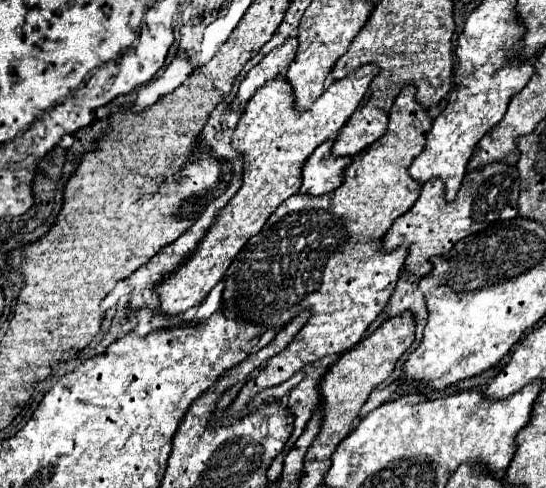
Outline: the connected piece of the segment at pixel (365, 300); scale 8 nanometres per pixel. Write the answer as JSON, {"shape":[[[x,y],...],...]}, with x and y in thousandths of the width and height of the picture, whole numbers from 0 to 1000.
{"shape":[[[742,178],[712,227],[712,256],[705,277],[698,277],[687,293],[647,322],[639,342],[632,342],[628,375],[614,391],[588,404],[551,395],[533,400],[504,428],[482,469],[467,486],[460,486],[434,518],[408,568],[412,650],[430,658],[456,658],[478,666],[482,674],[504,678],[515,678],[537,650],[544,650],[559,633],[566,633],[566,654],[540,686],[540,695],[515,723],[496,732],[489,740],[489,752],[478,752],[467,777],[456,777],[445,789],[430,822],[408,842],[408,855],[427,855],[441,846],[471,805],[522,785],[562,744],[577,744],[599,727],[621,727],[665,695],[668,674],[709,625],[738,551],[738,531],[745,514],[738,514],[738,506],[716,518],[694,514],[694,490],[709,477],[716,457],[731,441],[738,441],[767,404],[771,379],[745,359],[745,334],[753,334],[753,326],[760,326],[760,318],[775,309],[775,285],[786,264],[789,244],[782,240],[782,227],[760,211],[760,178]]]}

